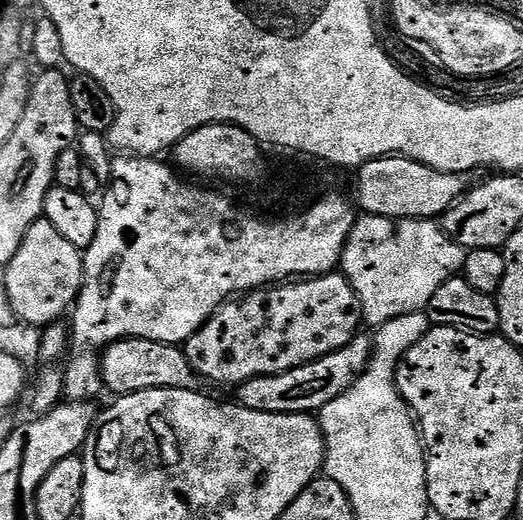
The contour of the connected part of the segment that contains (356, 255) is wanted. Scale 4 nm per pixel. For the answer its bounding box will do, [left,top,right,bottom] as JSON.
[339,214,466,330]

